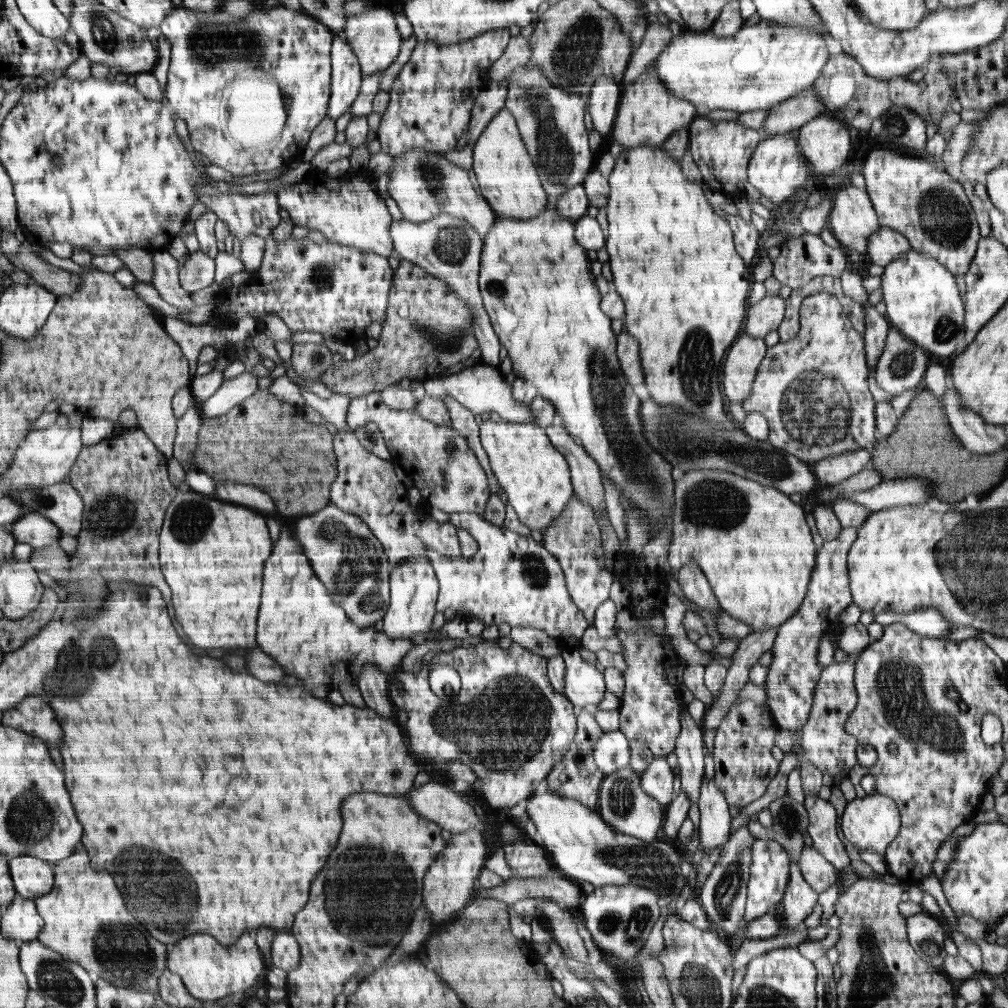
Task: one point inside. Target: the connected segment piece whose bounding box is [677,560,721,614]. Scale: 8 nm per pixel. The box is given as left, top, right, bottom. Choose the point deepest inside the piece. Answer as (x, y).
(693, 582)

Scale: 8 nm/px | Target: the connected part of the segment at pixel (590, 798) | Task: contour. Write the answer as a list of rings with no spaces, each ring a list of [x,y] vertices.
[[[589,705],[578,710],[577,735],[574,736],[573,742],[570,743],[568,752],[562,757],[560,762],[557,762],[554,770],[550,772],[547,780],[544,782],[550,792],[558,793],[565,797],[572,797],[591,809],[596,809],[599,803],[600,784],[607,777],[594,764],[594,757],[592,756],[593,744],[604,733],[596,721],[596,709],[596,705]]]

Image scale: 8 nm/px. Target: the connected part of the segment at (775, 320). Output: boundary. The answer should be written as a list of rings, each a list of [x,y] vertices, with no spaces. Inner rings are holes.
[[[766,295],[760,302],[750,306],[743,330],[750,336],[764,339],[768,332],[777,330],[784,318],[785,311],[785,300],[779,295]]]

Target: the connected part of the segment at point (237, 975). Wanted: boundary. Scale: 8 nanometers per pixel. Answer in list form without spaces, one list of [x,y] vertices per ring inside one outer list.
[[[248,931],[231,945],[223,945],[209,934],[193,934],[172,946],[167,968],[180,975],[188,992],[200,1002],[218,1001],[228,994],[244,993],[248,988],[258,985],[258,978],[264,974],[264,960],[260,951]]]

